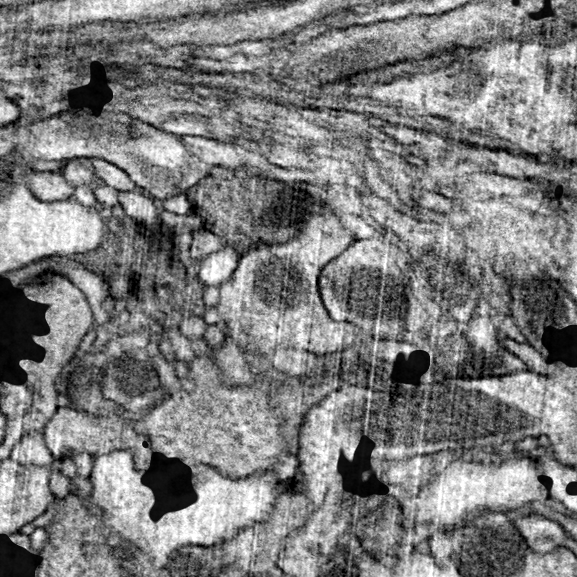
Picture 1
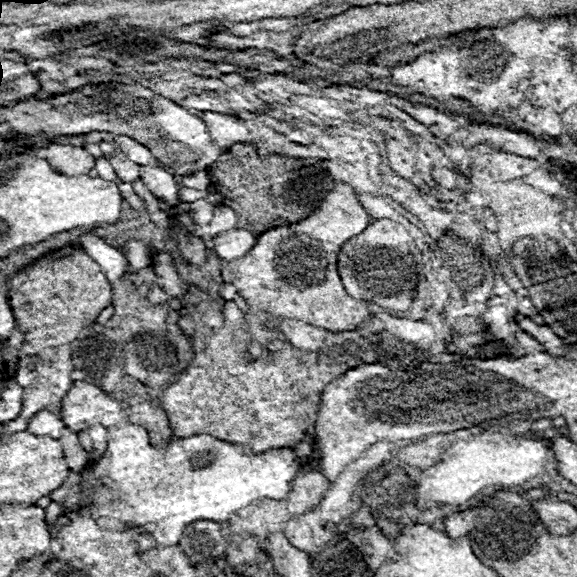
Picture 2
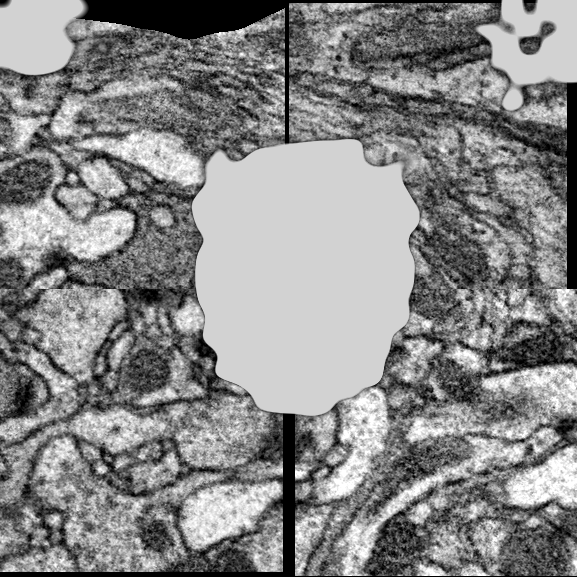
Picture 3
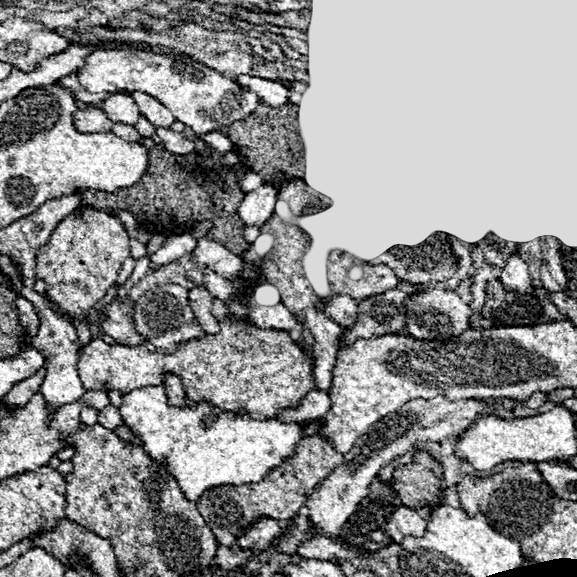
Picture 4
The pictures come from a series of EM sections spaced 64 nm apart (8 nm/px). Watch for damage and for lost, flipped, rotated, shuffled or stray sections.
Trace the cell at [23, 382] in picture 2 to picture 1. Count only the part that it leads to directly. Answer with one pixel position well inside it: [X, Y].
[15, 401]

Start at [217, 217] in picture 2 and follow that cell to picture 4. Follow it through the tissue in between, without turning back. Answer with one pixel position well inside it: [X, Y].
[250, 181]

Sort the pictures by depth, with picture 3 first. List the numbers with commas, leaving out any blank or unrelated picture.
3, 4, 1, 2

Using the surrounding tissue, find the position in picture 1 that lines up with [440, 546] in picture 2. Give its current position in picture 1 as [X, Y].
[425, 566]

